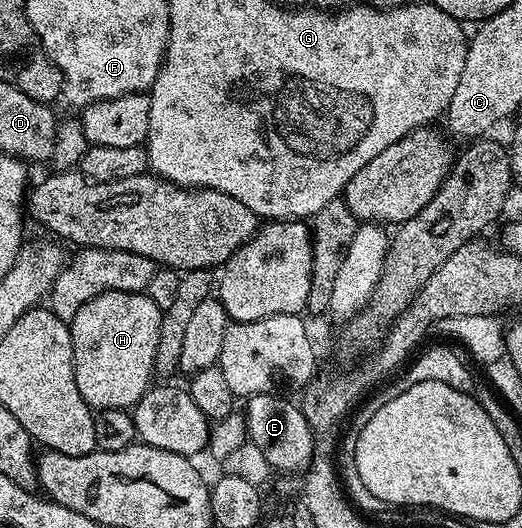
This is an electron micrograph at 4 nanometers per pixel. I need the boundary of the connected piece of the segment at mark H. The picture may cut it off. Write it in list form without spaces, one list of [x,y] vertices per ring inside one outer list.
[[[104,292],[87,301],[79,310],[79,314],[75,314],[75,318],[71,322],[75,386],[79,386],[79,394],[83,394],[83,402],[87,402],[90,409],[123,408],[129,410],[132,409],[133,405],[140,402],[145,392],[149,391],[151,387],[149,379],[154,379],[155,376],[153,370],[155,364],[155,346],[159,346],[159,326],[161,325],[162,311],[163,309],[159,306],[155,306],[155,302],[151,302],[151,298],[145,292]]]

